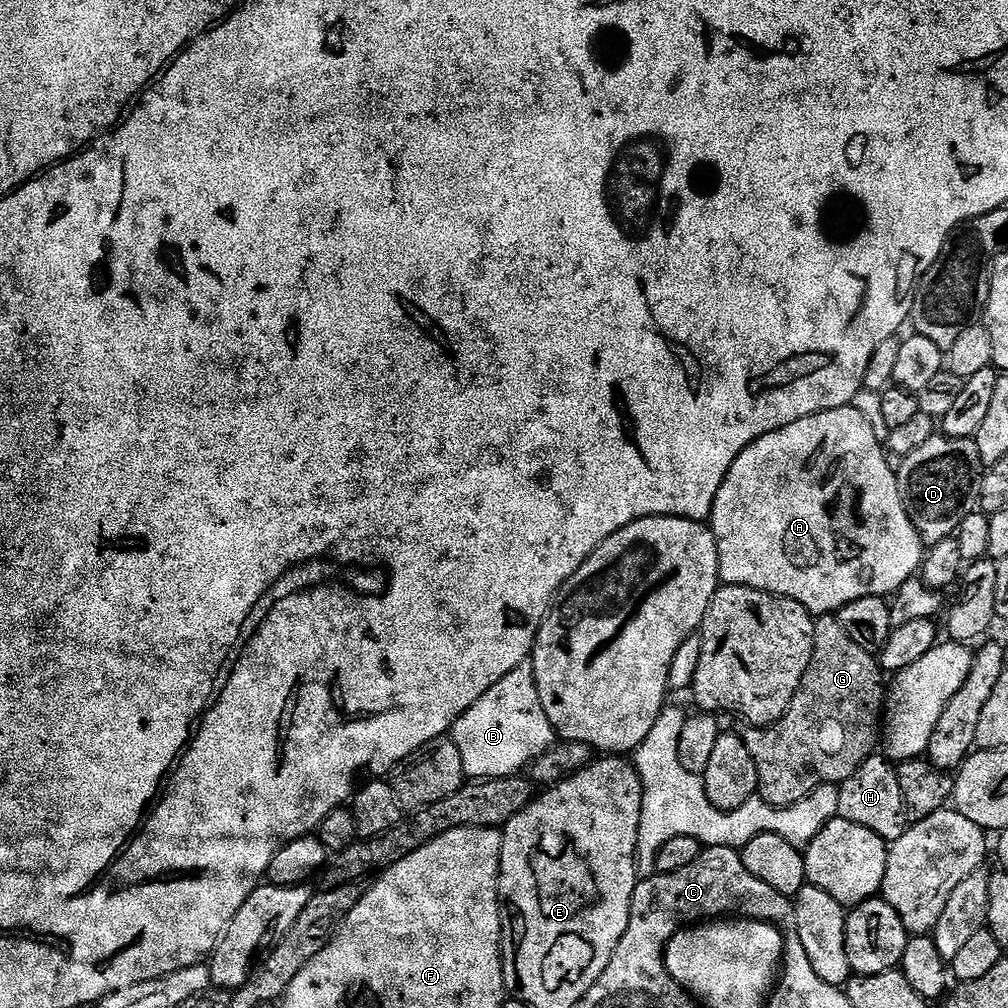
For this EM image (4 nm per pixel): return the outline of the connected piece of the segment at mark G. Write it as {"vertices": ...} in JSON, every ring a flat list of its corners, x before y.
{"vertices":[[835,615,822,616,815,621,812,661,786,714,777,724,748,726,742,732,746,750,750,750,750,758,756,767,759,799,771,808,788,808,805,800,816,788,824,784,839,786,855,774,858,766,862,766,862,762,866,762,878,748,886,699,886,684,880,681,880,676,882,669,877,657,854,646]]}

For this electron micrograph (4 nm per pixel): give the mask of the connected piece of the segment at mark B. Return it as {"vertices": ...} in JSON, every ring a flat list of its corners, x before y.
{"vertices":[[525,662,518,665,514,670,510,670,510,674,506,674,506,678,502,678,494,686,490,686,490,690,486,690,486,694,482,694,482,698,478,698,478,702,474,702,474,706,470,706,456,719,456,723,450,729,450,738,458,746,464,775,472,782,501,780,507,776,523,773,533,760,537,760,543,752,553,747,557,743,558,737,546,718,546,712,542,710,531,663]]}

